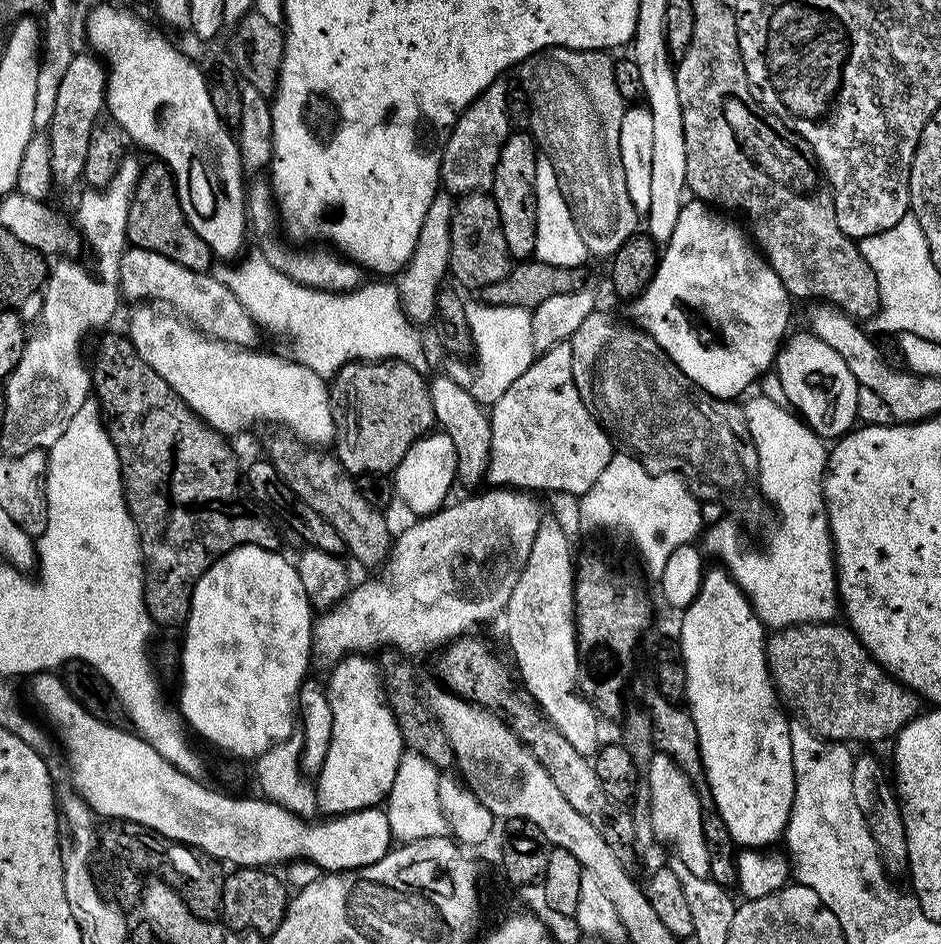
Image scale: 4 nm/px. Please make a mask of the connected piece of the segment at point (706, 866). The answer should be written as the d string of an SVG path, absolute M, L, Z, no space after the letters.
M653 751L649 758L648 771L648 817L652 823L652 834L657 841L665 840L673 848L675 859L690 870L690 874L707 876L710 870L710 850L706 842L706 834L702 830L702 810L698 802L698 794L694 794L692 780L682 774L678 762L664 752Z

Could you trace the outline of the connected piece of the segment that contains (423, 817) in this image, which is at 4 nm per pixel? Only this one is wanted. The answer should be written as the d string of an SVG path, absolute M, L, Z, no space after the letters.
M405 751L398 762L398 774L394 774L394 786L388 792L386 811L393 841L407 842L443 836L448 823L442 814L442 802L438 802L438 778L441 773L422 754Z

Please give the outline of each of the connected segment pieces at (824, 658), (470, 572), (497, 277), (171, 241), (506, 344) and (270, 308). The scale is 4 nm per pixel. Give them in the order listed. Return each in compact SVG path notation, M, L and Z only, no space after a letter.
M795 624L793 628L773 631L767 637L768 671L772 674L772 682L779 699L800 715L797 717L811 732L824 740L853 742L852 740L884 740L887 736L888 739L895 737L914 717L920 715L921 697L892 677L865 650L864 644L851 627L841 624Z
M496 486L492 492L484 492L481 496L472 496L469 500L460 500L457 504L449 503L440 509L437 513L430 516L417 519L416 523L402 531L395 537L392 545L392 551L389 553L389 559L385 561L384 571L386 574L374 580L368 580L358 585L344 602L338 603L334 608L320 615L313 623L312 631L312 651L313 655L327 666L334 666L337 661L343 660L345 656L355 654L372 654L383 649L394 649L404 653L407 656L414 654L424 654L426 652L441 649L448 643L451 643L458 636L463 636L475 624L484 624L487 620L492 620L501 615L507 609L510 602L510 594L514 594L514 582L522 574L526 566L526 558L530 558L530 546L534 546L534 538L538 534L542 517L540 517L540 504L535 500L535 495L529 494L524 490L513 490L507 486Z
M487 191L465 192L455 201L450 222L450 258L448 271L451 279L479 290L492 282L502 282L514 267L506 237L502 235L502 218L498 214L496 199Z
M152 162L149 168L147 165L141 171L140 180L128 202L126 230L131 247L165 255L192 271L208 272L213 267L214 254L210 246L198 238L194 226L190 226L176 193L176 179L163 162Z
M475 303L468 304L466 318L472 331L476 368L452 364L446 368L446 372L454 382L467 388L481 406L490 406L495 400L502 398L502 394L506 394L506 390L510 390L510 386L514 386L514 382L522 378L522 374L526 374L537 355L532 341L532 314L529 309L518 306Z
M258 250L246 256L233 268L228 262L217 263L214 275L230 288L261 329L269 328L292 340L291 355L296 363L325 378L335 377L342 366L362 360L395 358L415 368L425 367L424 348L416 344L421 329L408 319L400 295L391 283L365 283L352 292L323 292L286 278Z

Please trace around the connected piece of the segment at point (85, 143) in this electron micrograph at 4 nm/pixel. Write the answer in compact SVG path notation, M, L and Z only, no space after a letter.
M86 54L73 55L67 66L65 77L58 86L54 118L46 129L50 142L52 178L57 185L72 184L83 177L86 149L90 147L90 134L97 131L96 118L100 112L103 113L106 106L107 69L95 55Z

